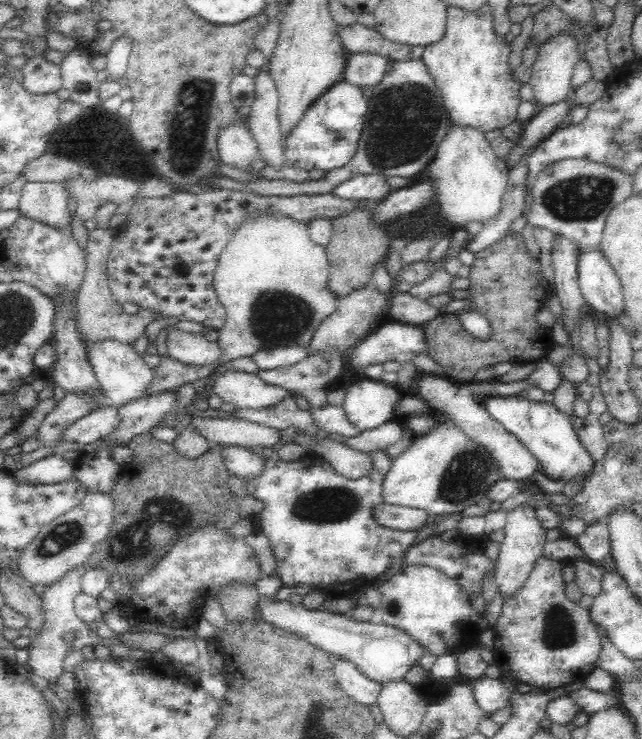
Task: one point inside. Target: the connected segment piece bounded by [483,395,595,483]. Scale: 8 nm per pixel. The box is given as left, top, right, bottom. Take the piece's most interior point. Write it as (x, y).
(542, 429)

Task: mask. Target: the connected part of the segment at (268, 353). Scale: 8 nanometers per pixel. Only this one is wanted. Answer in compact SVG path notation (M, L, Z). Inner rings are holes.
M293 344L257 350L252 354L252 359L261 371L269 371L295 365L306 355L308 355L308 345Z

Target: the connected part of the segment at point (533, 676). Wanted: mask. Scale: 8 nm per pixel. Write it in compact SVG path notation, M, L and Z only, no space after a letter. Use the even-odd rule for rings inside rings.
M544 556L538 558L526 582L515 592L513 598L504 600L499 619L492 627L495 632L493 662L506 676L516 679L518 683L541 687L546 691L572 683L583 683L596 667L601 651L601 637L590 620L590 611L568 599L564 593L567 583L562 579L562 568L565 564Z

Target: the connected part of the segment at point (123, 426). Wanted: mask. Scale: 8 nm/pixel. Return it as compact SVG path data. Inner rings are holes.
M176 391L160 392L160 394L148 395L136 399L136 402L118 407L118 415L120 415L118 428L99 440L106 447L115 443L120 447L127 446L132 438L142 435L145 431L150 431L162 422L166 414L176 410L175 393Z

